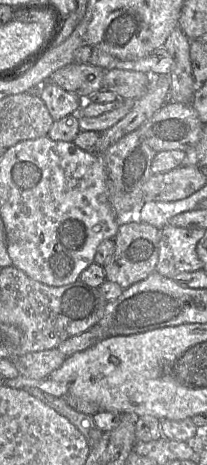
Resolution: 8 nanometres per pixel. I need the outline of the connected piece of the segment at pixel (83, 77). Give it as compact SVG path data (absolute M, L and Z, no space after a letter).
M73 62L55 71L49 81L80 98L87 98L102 90L105 72L98 66Z

